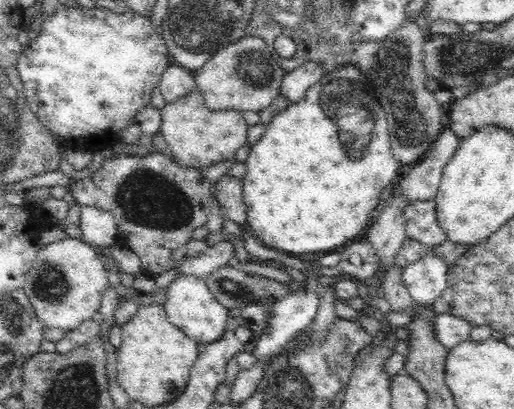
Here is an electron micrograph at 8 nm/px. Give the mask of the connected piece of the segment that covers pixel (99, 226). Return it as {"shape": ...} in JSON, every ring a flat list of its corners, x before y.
{"shape":[[81,206,82,241,93,243,100,249,111,249,116,245,116,222,109,211,96,206]]}

